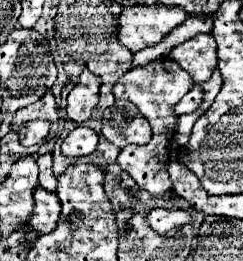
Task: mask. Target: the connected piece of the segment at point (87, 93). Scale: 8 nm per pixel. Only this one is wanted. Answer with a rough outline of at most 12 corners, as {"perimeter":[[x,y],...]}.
{"perimeter":[[83,70],[67,96],[67,114],[83,124],[99,100],[99,76]]}

